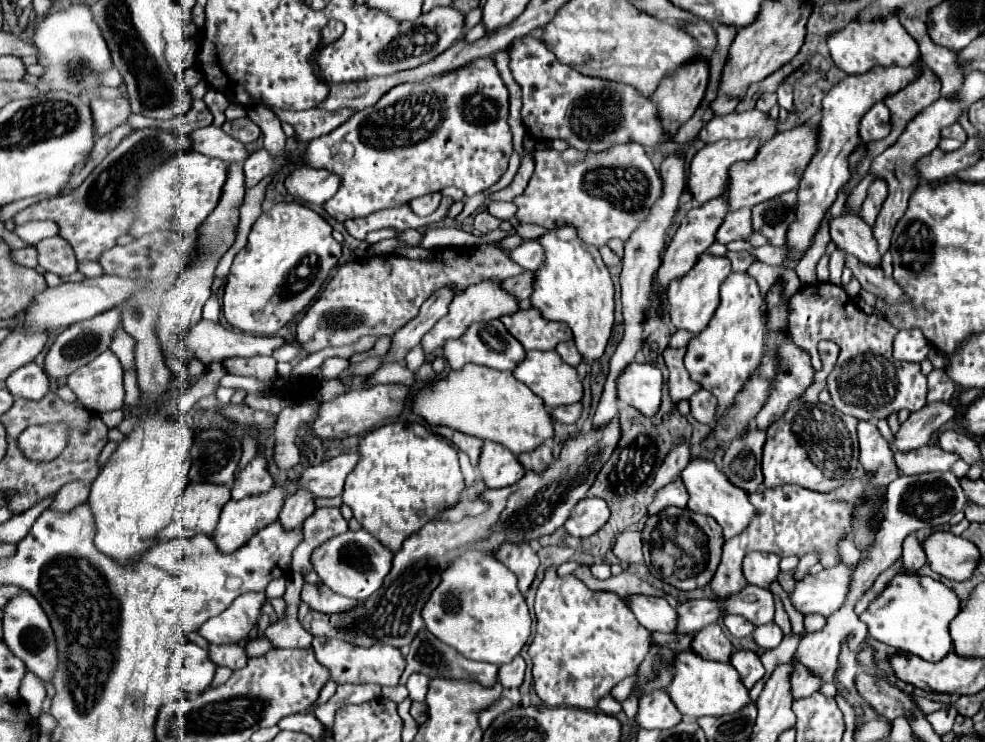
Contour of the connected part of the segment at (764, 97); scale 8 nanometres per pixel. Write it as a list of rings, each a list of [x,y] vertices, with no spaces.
[[[763,93],[757,99],[755,108],[767,113],[774,105],[776,105],[776,103],[776,93]]]

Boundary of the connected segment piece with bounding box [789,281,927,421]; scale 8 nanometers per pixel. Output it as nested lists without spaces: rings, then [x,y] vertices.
[[[823,281],[803,285],[789,301],[789,331],[793,341],[811,355],[815,371],[821,369],[817,355],[817,343],[821,339],[831,339],[843,349],[841,365],[837,365],[837,371],[831,371],[827,377],[833,407],[841,413],[861,421],[877,421],[893,411],[919,411],[925,405],[927,377],[921,375],[921,367],[897,361],[891,353],[897,329],[877,315],[865,315],[843,287]]]

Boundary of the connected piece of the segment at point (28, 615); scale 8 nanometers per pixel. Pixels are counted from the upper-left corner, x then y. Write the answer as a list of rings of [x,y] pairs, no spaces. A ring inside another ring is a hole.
[[[25,591],[7,603],[5,617],[3,617],[3,641],[13,651],[13,655],[17,655],[27,665],[27,669],[31,669],[37,677],[41,677],[43,681],[53,681],[53,675],[57,669],[55,635],[47,615],[43,613],[41,605],[31,593]]]

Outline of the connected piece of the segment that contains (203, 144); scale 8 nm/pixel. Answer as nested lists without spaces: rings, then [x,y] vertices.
[[[213,125],[197,129],[189,135],[193,139],[193,149],[207,157],[219,157],[225,163],[243,163],[249,157],[249,149],[229,137],[223,129]]]

